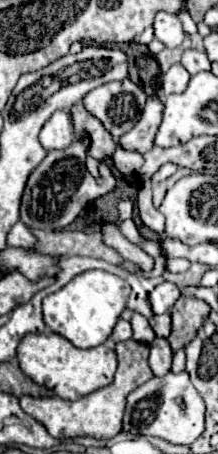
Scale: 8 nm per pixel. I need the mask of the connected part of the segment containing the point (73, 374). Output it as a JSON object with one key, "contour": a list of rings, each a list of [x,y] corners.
{"contour":[[[43,331],[37,335],[25,335],[17,347],[17,359],[21,371],[31,377],[37,385],[43,385],[55,391],[61,399],[75,401],[77,397],[85,397],[113,381],[117,369],[115,351],[109,345],[97,345],[91,349],[77,349],[65,337]]]}

